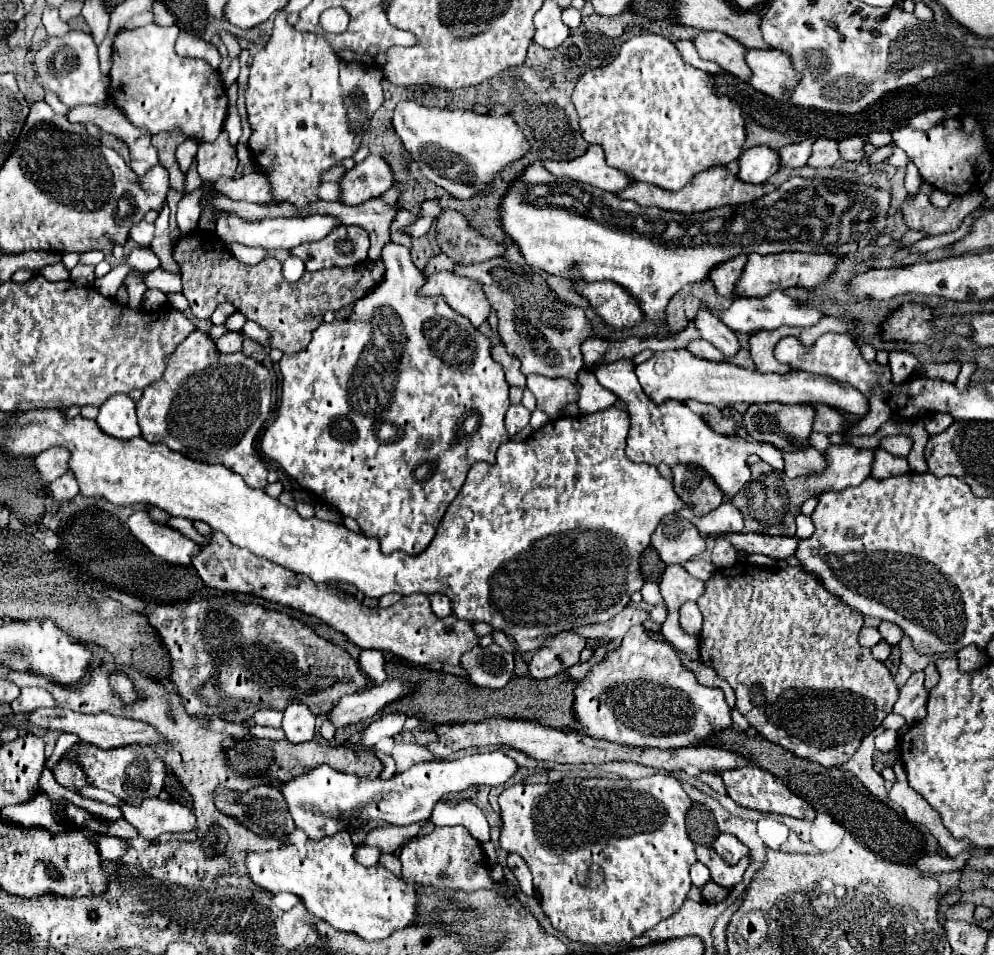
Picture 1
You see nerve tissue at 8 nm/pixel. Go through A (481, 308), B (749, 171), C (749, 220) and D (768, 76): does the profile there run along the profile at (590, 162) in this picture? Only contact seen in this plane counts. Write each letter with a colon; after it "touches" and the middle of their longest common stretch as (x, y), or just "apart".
A: apart
B: apart
C: touches (574, 179)
D: apart

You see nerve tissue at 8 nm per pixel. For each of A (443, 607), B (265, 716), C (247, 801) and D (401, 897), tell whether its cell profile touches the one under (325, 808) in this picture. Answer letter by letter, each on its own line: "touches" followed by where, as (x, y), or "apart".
A: apart
B: apart
C: touches (288, 808)
D: touches (330, 835)

